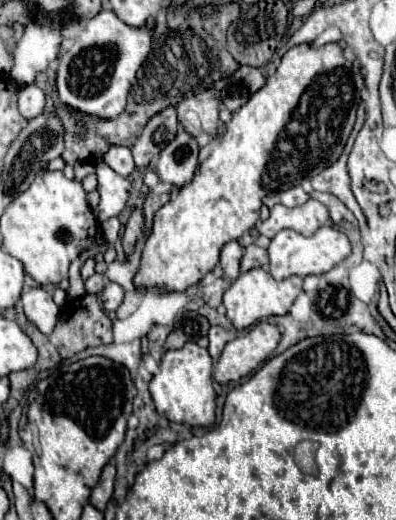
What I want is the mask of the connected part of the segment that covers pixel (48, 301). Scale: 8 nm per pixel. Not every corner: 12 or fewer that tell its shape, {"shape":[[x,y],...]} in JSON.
{"shape":[[42,287],[22,293],[24,313],[50,335],[58,305]]}

